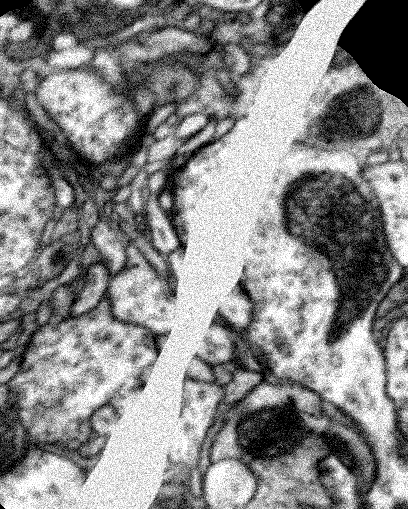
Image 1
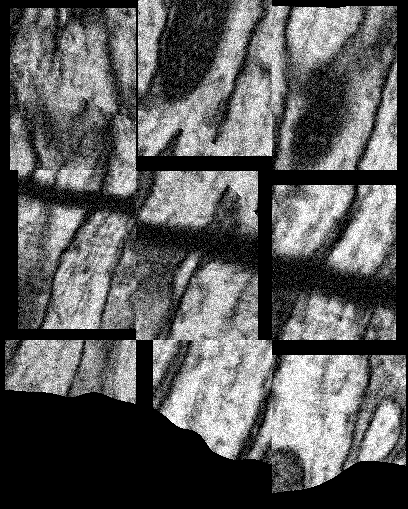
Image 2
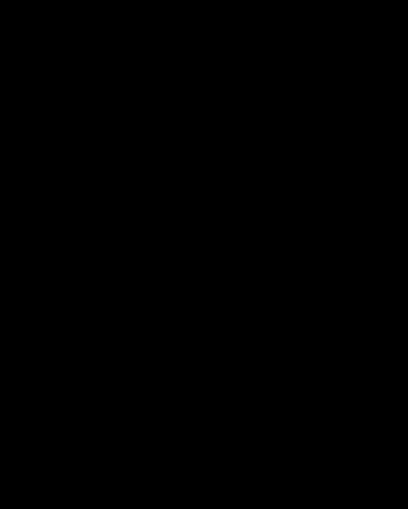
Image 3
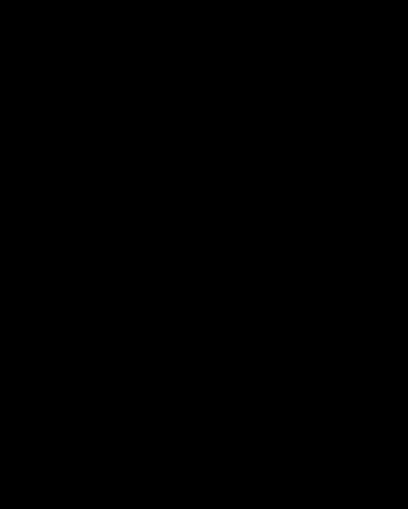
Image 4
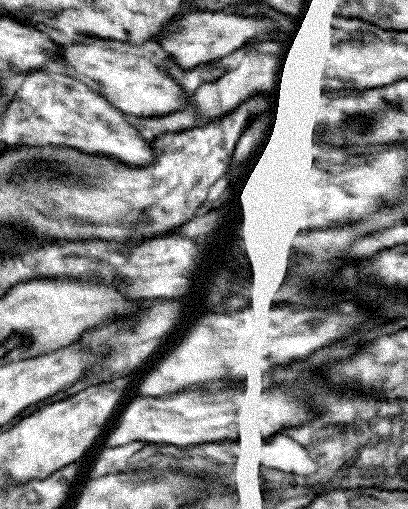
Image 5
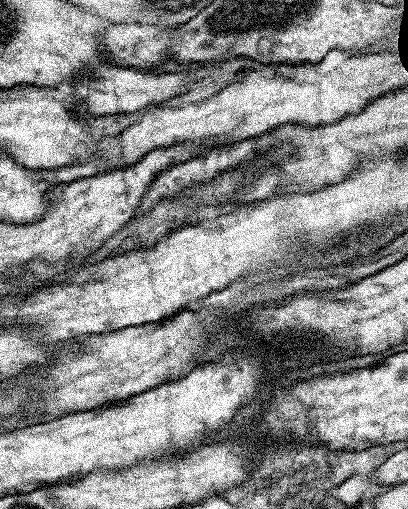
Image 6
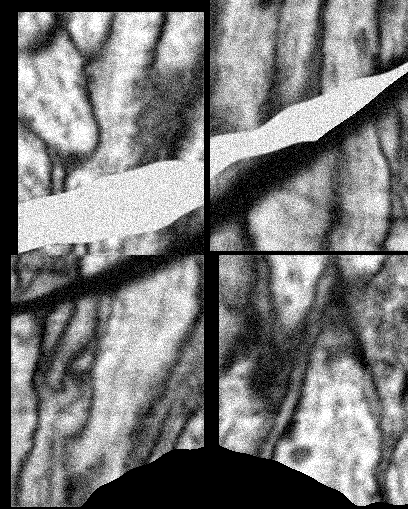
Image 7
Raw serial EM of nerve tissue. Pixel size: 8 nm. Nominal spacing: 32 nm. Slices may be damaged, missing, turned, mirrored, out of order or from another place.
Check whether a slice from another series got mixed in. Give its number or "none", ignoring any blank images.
1

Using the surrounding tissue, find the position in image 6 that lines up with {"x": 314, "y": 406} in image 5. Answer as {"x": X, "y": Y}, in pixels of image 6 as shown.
{"x": 242, "y": 464}

